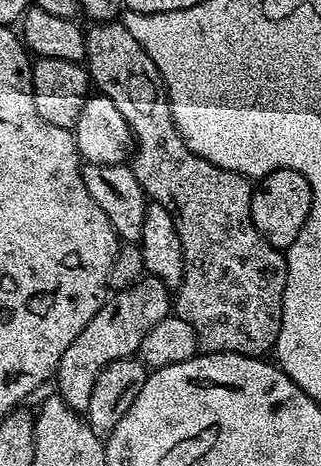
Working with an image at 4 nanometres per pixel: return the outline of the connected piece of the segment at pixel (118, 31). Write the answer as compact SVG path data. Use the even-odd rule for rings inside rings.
M94 22L85 29L86 59L93 87L115 103L124 116L134 136L132 167L136 182L153 203L164 206L176 222L176 234L180 234L180 246L184 254L184 274L176 289L173 311L192 330L196 330L199 353L231 352L245 356L265 357L271 351L280 334L282 321L282 295L286 285L286 257L258 233L252 222L252 180L232 170L224 170L188 150L186 141L178 135L170 118L170 100L162 83L156 62L148 58L144 46L128 34L121 22Z

